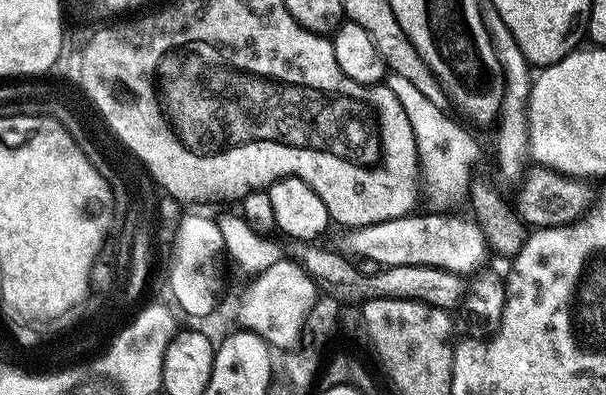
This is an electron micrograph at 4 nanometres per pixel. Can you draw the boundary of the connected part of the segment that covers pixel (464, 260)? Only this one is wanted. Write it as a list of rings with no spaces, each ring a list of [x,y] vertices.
[[[411,214],[399,216],[397,220],[385,220],[379,224],[369,224],[359,228],[348,228],[338,226],[329,233],[329,247],[341,256],[349,256],[357,259],[372,259],[381,266],[391,268],[392,266],[432,266],[443,268],[449,272],[459,274],[474,274],[483,267],[482,264],[488,255],[488,245],[481,226],[473,219],[465,220],[462,216],[418,216]]]

